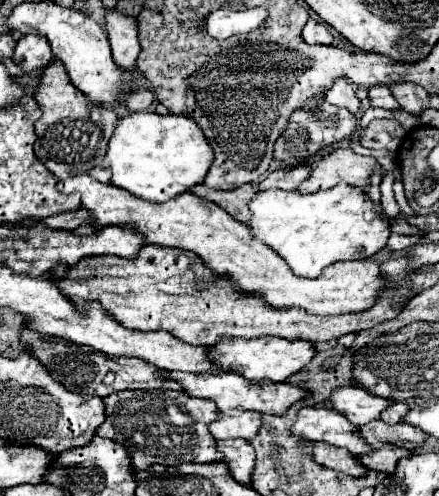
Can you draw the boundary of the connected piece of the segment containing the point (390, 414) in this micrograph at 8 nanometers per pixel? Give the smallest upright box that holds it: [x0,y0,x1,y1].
[382,403,408,425]

